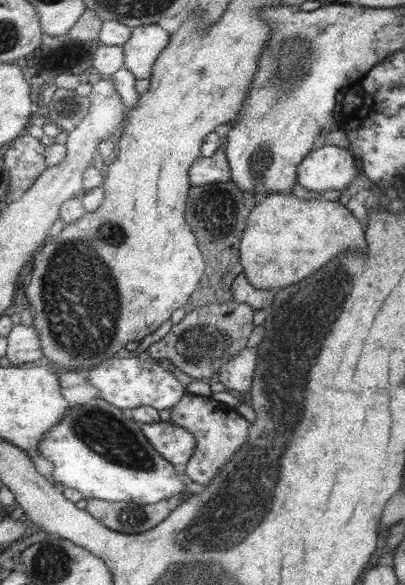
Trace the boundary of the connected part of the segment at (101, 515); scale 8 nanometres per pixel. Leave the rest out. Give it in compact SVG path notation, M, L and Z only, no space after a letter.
M87 499L85 509L103 525L127 535L137 535L152 530L173 512L169 508L168 499L156 504Z

